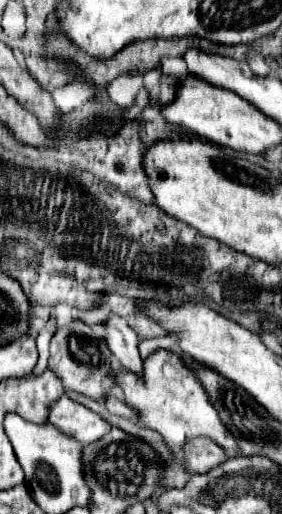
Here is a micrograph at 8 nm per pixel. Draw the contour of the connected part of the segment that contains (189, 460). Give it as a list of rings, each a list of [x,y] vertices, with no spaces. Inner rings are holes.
[[[199,436],[185,444],[183,464],[189,472],[207,472],[225,460],[227,460],[225,450],[219,444],[215,444],[211,438]]]

